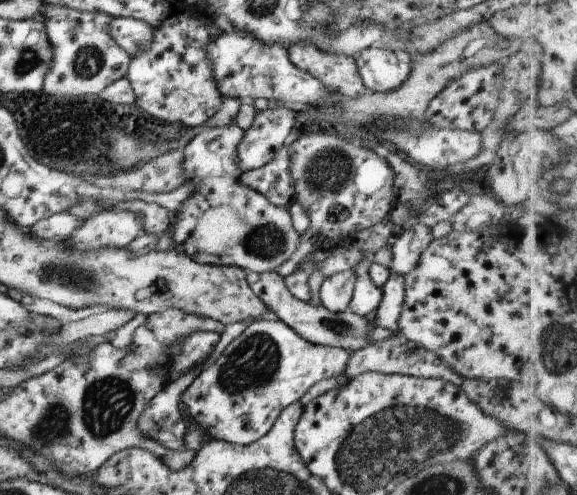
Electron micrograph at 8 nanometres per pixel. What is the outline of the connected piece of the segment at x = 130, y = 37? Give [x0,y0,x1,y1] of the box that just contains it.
[109,17,153,58]

